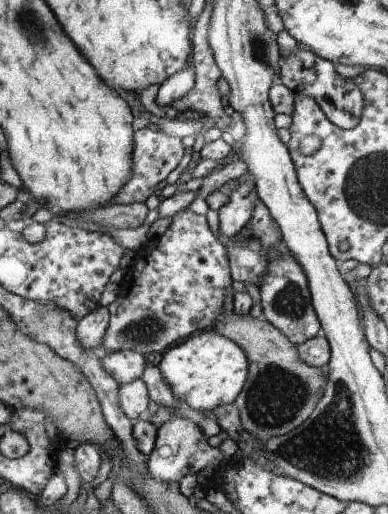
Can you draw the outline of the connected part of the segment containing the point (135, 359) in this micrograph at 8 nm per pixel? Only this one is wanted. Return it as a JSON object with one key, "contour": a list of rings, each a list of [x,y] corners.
{"contour":[[[132,350],[102,354],[103,369],[119,384],[143,378],[147,368],[146,357]]]}

